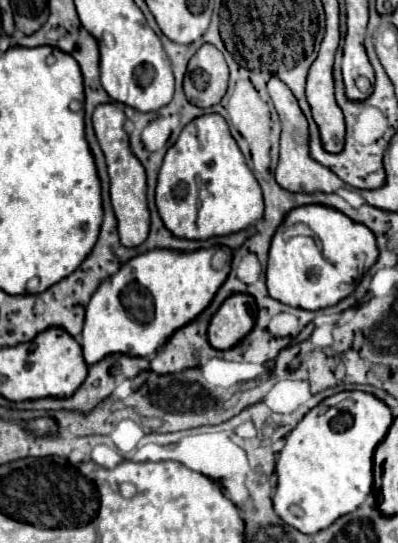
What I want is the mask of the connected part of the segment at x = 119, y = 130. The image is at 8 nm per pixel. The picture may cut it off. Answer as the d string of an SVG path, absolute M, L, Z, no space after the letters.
M103 103L93 113L93 127L99 145L107 159L109 179L111 179L111 203L115 217L119 221L119 237L125 247L141 245L149 235L149 207L147 207L147 179L141 161L133 155L129 145L129 135L125 133L125 113L115 103Z

